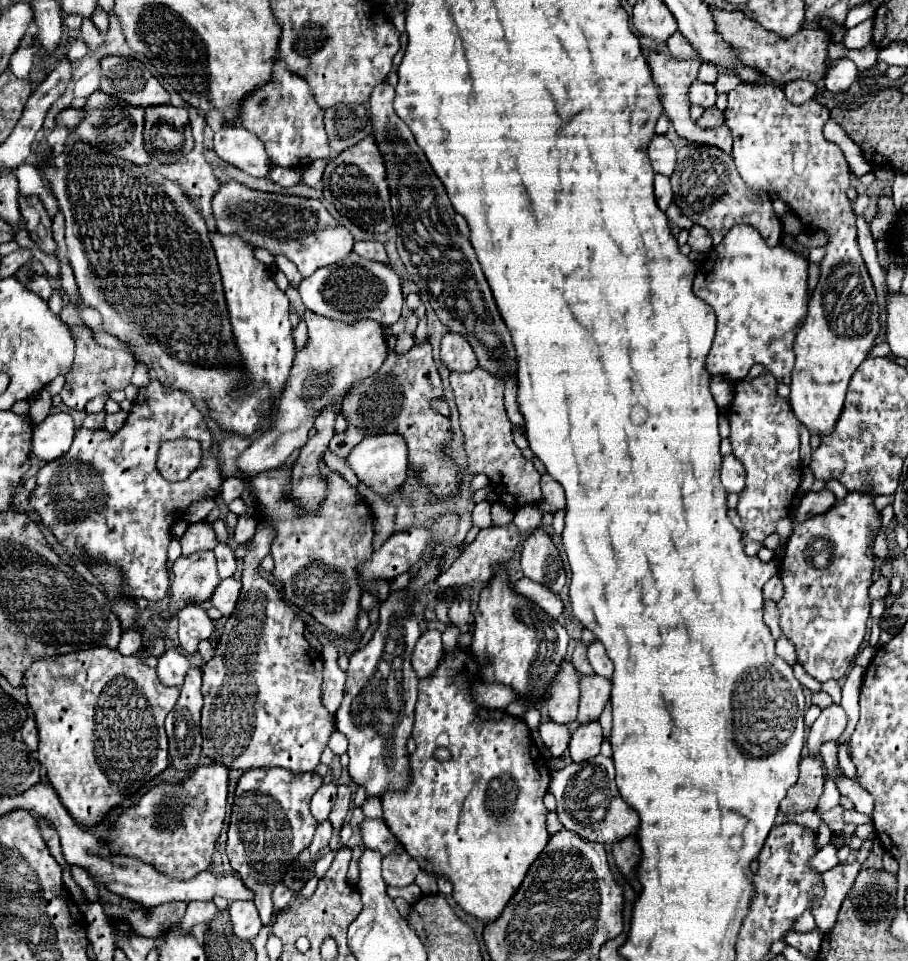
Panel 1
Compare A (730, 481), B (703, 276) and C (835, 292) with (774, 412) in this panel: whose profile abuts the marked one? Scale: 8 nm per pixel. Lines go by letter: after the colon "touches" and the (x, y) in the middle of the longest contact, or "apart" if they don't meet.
A: touches (743, 468)
B: touches (773, 375)
C: touches (793, 413)

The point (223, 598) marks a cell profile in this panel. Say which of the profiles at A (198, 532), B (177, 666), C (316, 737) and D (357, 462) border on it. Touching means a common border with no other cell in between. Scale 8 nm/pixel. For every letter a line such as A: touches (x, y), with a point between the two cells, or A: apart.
A: apart
B: apart
C: touches (238, 596)
D: apart

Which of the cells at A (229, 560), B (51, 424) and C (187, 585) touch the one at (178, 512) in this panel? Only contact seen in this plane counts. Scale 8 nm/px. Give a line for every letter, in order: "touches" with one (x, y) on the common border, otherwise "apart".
A: apart
B: touches (66, 452)
C: touches (170, 579)

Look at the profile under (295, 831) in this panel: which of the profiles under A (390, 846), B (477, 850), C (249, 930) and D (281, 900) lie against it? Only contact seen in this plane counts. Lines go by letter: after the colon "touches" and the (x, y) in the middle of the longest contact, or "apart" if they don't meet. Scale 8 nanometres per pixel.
A: apart
B: apart
C: touches (259, 917)
D: touches (271, 896)

